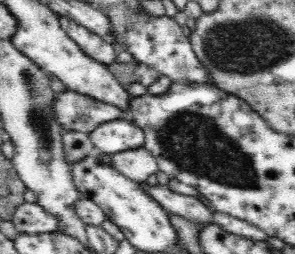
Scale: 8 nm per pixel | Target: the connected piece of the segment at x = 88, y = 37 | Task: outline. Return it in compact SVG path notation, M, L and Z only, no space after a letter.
M59 16L60 26L64 31L79 44L79 47L89 57L96 59L99 63L110 64L119 59L118 49L108 40L95 35L86 27L75 23L71 18Z

